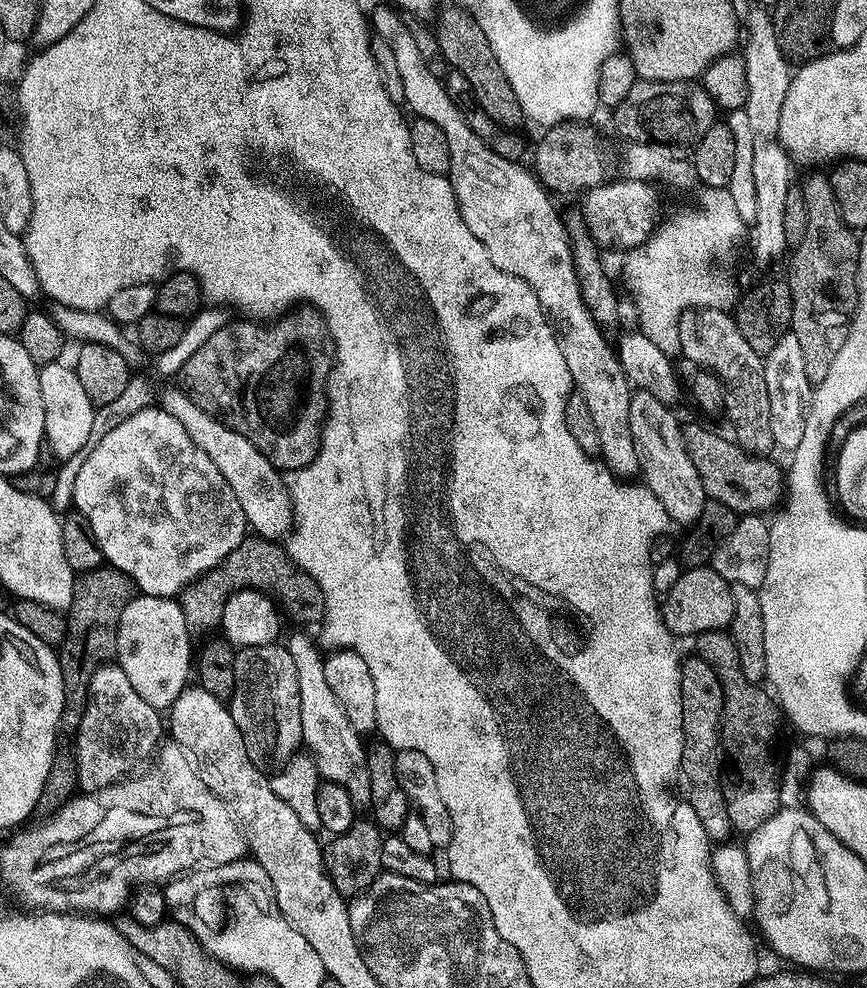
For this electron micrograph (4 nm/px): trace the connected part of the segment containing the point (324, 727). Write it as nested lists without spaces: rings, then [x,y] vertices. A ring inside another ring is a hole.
[[[296,630],[286,636],[286,647],[290,658],[294,658],[294,671],[298,674],[298,694],[300,695],[300,717],[302,718],[302,744],[316,762],[321,777],[342,786],[358,806],[367,806],[370,802],[370,770],[368,753],[363,744],[361,733],[350,726],[342,702],[330,690],[326,682],[324,656],[316,649],[316,644],[307,636],[307,631]]]

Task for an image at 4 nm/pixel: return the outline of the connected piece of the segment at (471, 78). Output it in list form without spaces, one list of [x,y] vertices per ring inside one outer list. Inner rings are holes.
[[[452,6],[445,10],[440,22],[434,27],[434,35],[440,55],[451,71],[462,74],[468,83],[468,91],[472,94],[475,107],[485,112],[498,127],[505,130],[518,130],[526,124],[526,117],[522,106],[518,102],[518,94],[514,94],[514,86],[510,86],[510,78],[502,74],[502,66],[498,66],[498,58],[494,58],[494,50],[490,50],[490,42],[486,34],[480,29],[477,19],[472,20],[467,11],[459,6]]]

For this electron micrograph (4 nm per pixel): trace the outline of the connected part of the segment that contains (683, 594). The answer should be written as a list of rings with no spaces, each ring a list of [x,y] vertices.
[[[711,566],[684,568],[678,582],[674,582],[674,586],[670,586],[670,590],[663,593],[659,610],[660,619],[673,637],[695,638],[703,632],[719,632],[727,629],[734,618],[732,585]]]

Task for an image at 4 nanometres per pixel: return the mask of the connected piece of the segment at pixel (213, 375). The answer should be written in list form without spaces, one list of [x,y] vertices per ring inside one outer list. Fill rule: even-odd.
[[[296,306],[283,314],[277,315],[275,319],[263,328],[263,323],[253,322],[251,319],[240,320],[222,327],[218,333],[211,335],[206,344],[188,362],[186,362],[182,371],[183,391],[187,392],[188,397],[198,405],[202,410],[206,410],[215,420],[220,420],[227,428],[242,434],[269,460],[278,470],[292,468],[291,470],[303,470],[311,464],[316,455],[320,453],[321,437],[324,430],[324,421],[328,419],[328,410],[330,401],[328,398],[328,389],[332,378],[332,366],[336,363],[336,342],[332,338],[329,323],[324,319],[319,309],[315,306]]]

